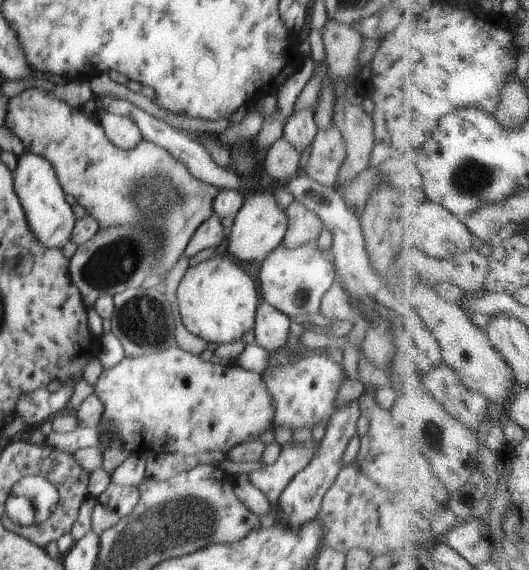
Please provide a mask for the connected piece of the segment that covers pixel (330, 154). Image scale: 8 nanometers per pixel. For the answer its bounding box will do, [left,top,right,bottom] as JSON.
[305,125,346,188]

